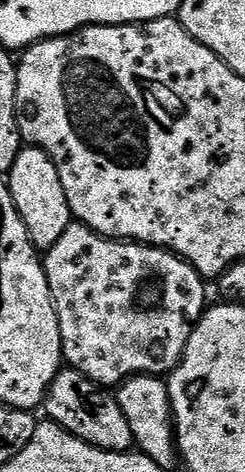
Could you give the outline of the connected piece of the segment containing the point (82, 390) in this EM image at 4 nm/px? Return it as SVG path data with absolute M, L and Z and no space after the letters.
M65 367L55 375L49 394L45 396L43 402L44 409L46 413L44 416L48 420L63 427L71 435L83 439L89 445L110 451L121 451L126 448L129 424L116 396L108 388L97 385L75 369Z

